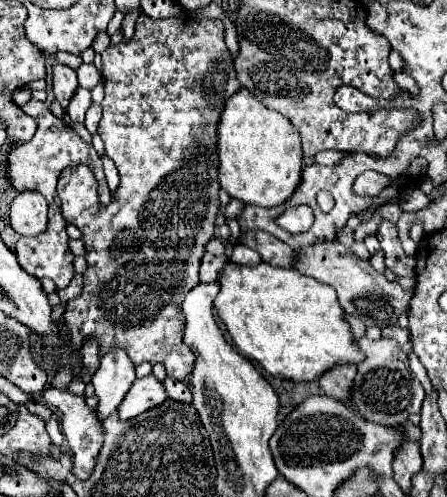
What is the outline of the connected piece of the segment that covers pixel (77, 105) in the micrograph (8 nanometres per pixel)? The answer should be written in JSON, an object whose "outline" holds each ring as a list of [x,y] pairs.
{"outline":[[[80,87],[80,89],[74,93],[74,97],[72,97],[66,113],[68,113],[68,117],[70,117],[72,123],[82,123],[82,121],[84,121],[84,113],[86,113],[88,107],[90,107],[90,91]]]}

